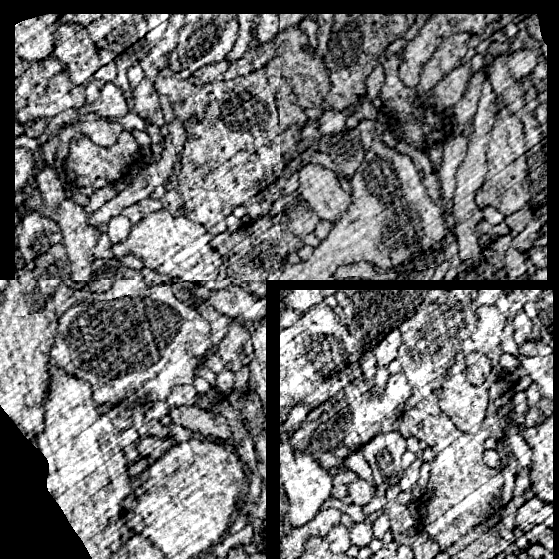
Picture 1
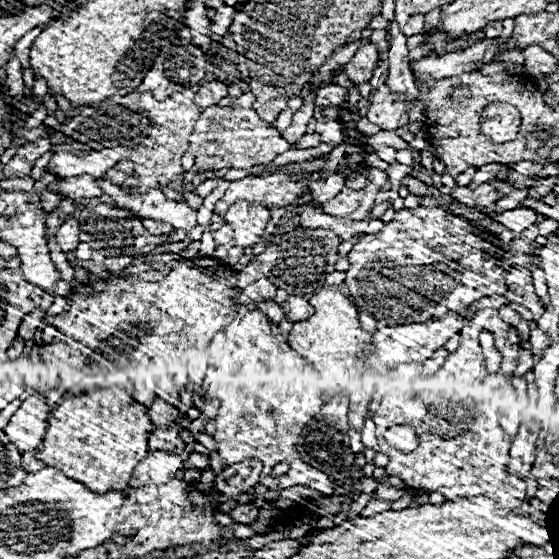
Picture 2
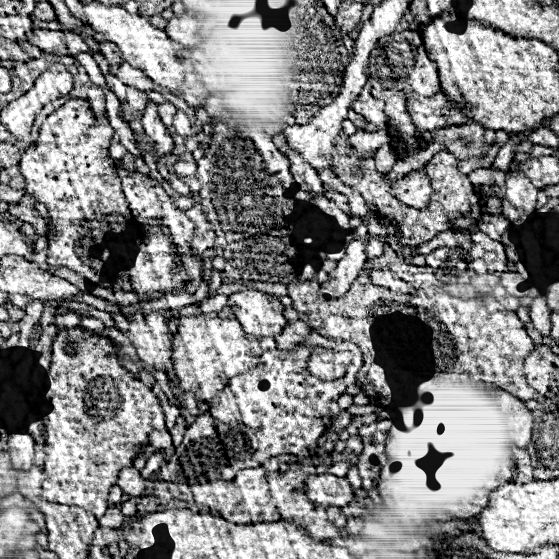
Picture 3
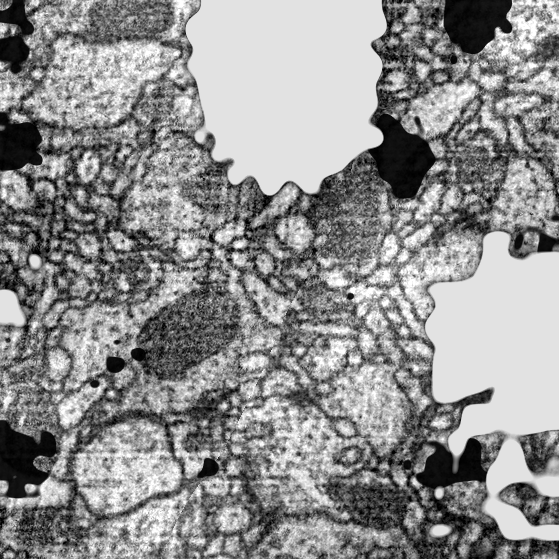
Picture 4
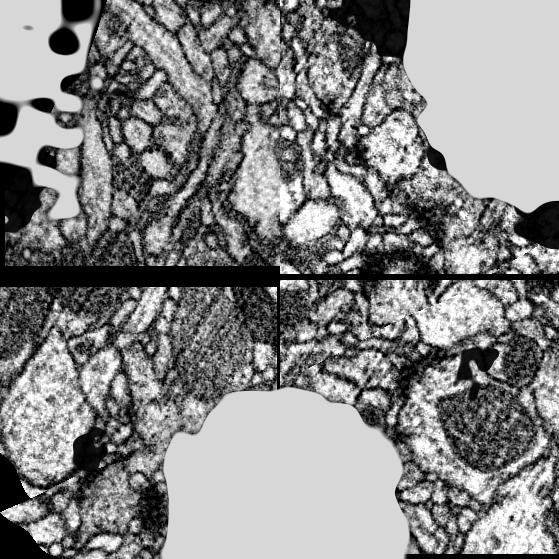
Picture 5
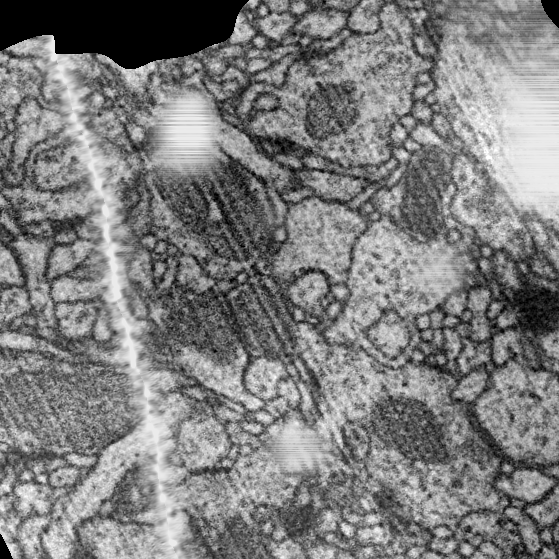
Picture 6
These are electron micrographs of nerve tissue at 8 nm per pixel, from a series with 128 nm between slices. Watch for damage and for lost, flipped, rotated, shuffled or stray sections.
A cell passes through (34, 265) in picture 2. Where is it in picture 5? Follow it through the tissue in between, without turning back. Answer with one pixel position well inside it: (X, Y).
(49, 530)

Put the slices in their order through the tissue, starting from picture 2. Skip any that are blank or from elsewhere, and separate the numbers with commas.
2, 6, 3, 4, 5, 1

